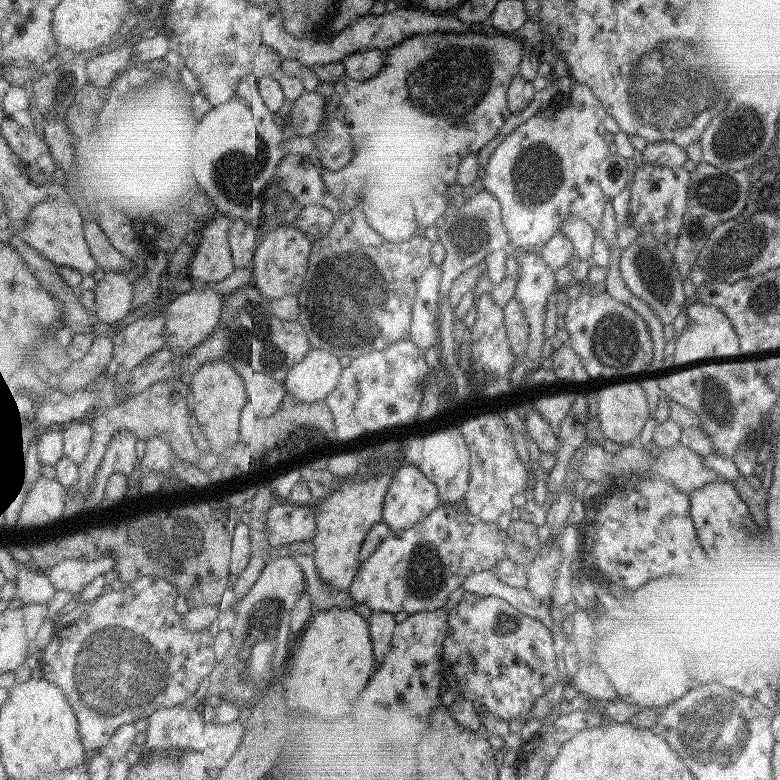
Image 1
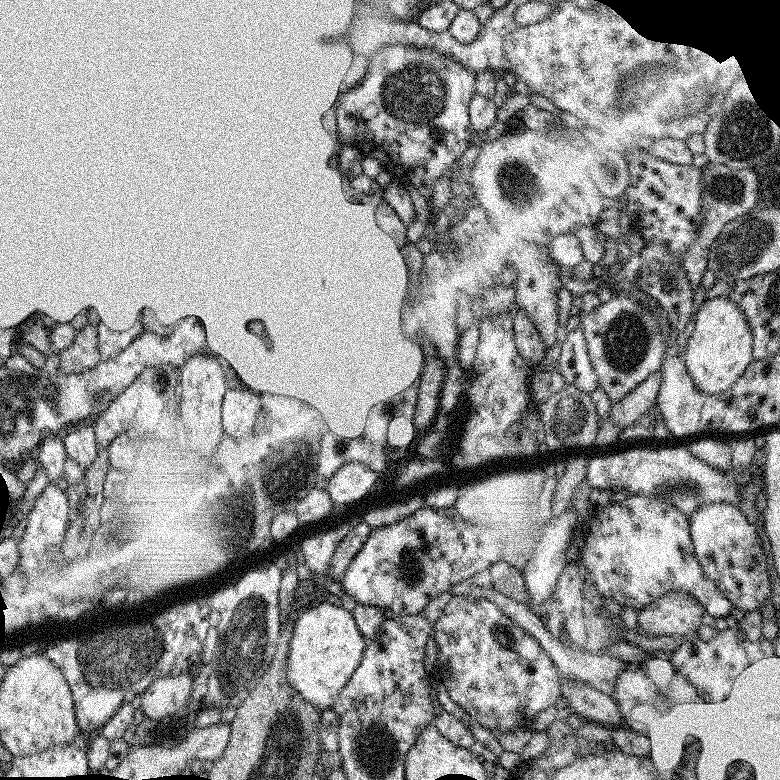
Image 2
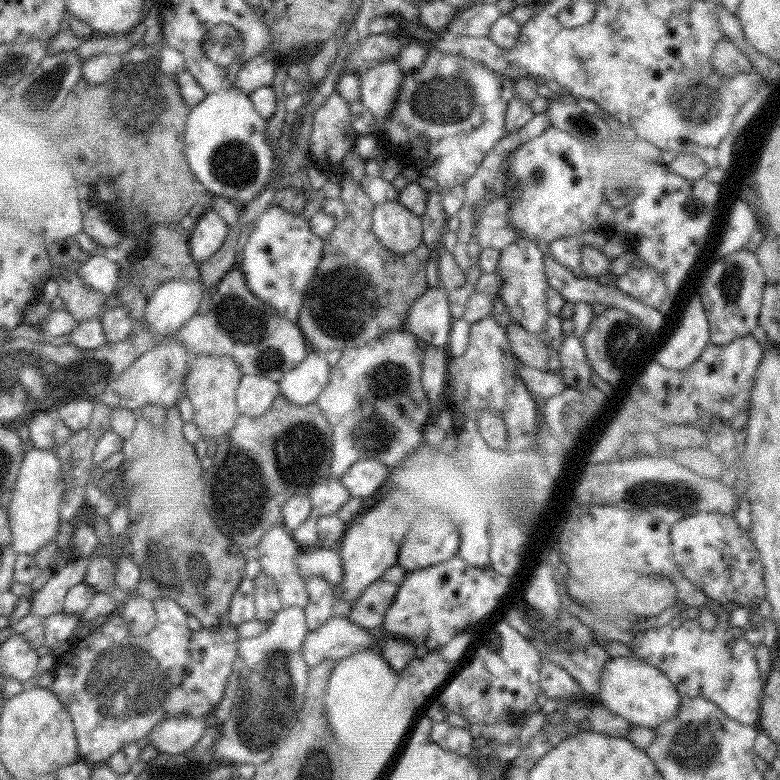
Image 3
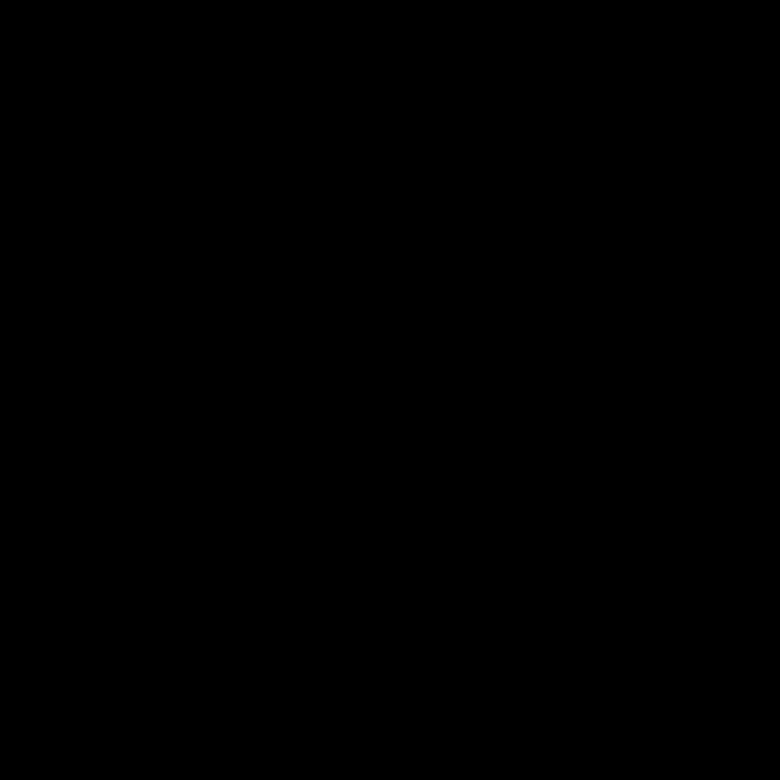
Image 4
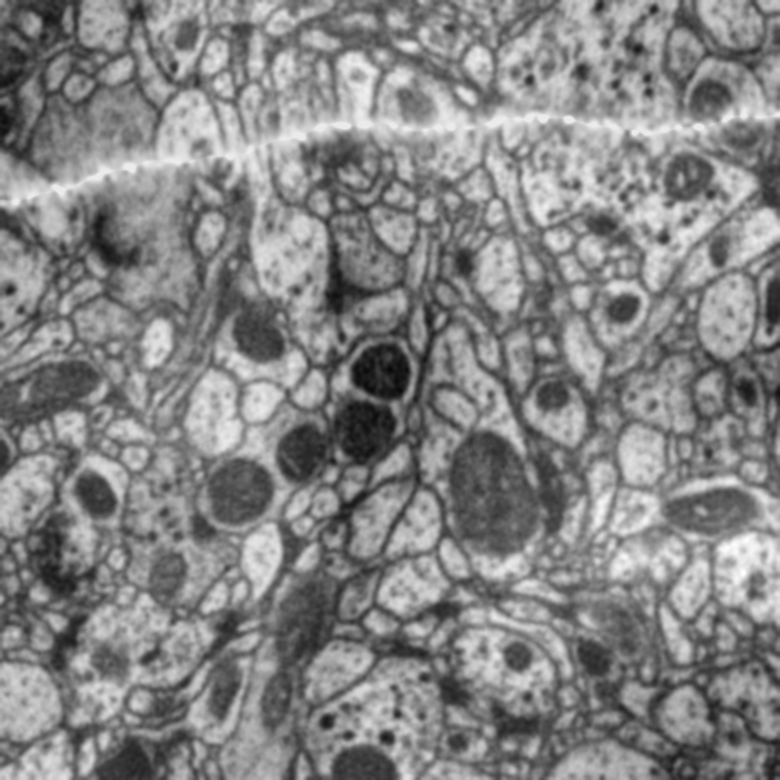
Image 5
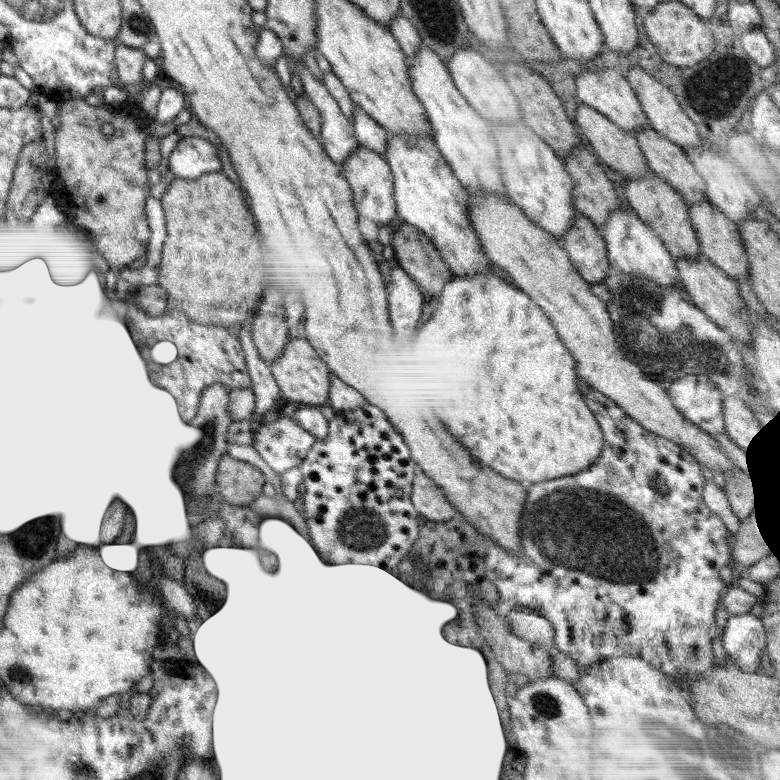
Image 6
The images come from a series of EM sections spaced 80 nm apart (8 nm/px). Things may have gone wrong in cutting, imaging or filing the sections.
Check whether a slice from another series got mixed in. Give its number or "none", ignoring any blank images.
6

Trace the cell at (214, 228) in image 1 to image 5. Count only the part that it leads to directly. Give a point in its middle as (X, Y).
(211, 228)

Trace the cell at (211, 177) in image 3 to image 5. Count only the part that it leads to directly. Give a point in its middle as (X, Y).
(189, 141)

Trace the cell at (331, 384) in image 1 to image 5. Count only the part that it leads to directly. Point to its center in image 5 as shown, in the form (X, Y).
(316, 391)

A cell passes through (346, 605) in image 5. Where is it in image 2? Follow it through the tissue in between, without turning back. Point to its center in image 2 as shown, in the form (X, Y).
(351, 546)

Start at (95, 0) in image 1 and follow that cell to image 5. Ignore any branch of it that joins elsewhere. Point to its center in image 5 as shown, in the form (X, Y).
(103, 23)

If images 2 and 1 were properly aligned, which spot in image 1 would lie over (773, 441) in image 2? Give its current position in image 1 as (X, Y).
(772, 438)

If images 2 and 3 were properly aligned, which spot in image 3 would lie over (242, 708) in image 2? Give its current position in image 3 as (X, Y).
(271, 760)

